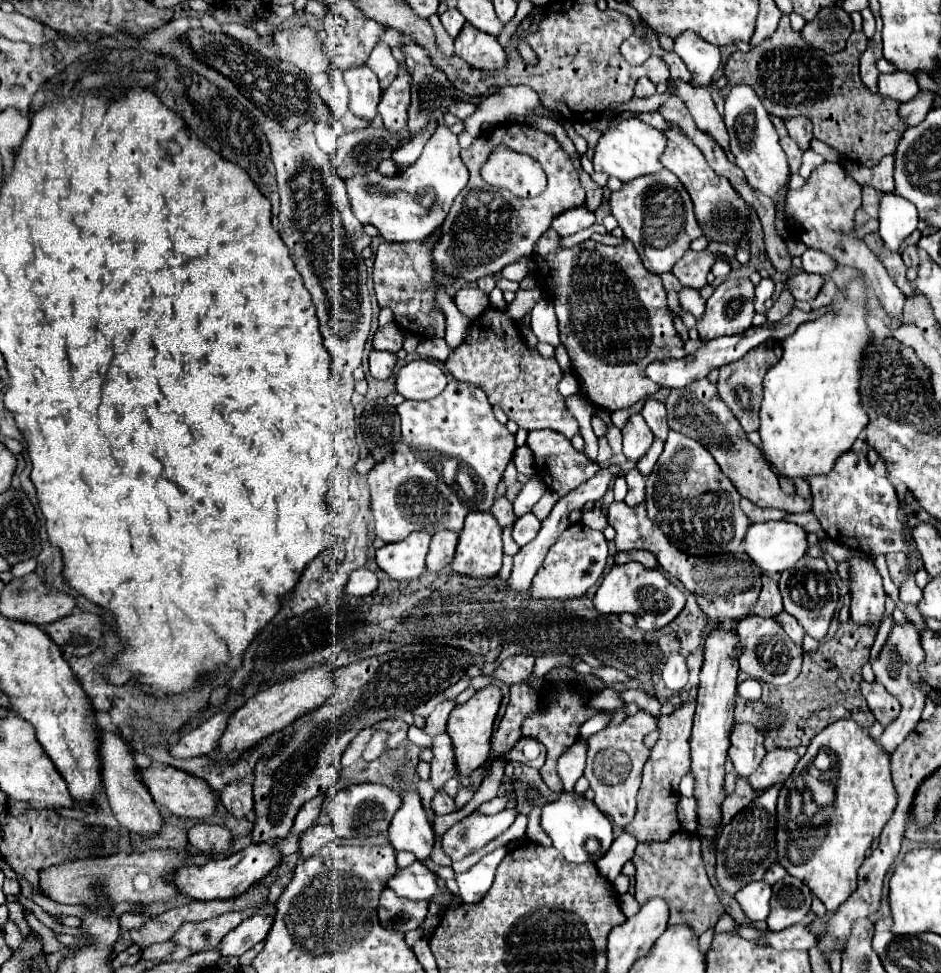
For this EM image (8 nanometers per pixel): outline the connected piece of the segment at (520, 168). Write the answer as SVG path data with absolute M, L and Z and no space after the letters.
M497 145L481 169L485 181L509 189L519 197L539 195L547 187L543 167L523 153L513 153L507 145Z

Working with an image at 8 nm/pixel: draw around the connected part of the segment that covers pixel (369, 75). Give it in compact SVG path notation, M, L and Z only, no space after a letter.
M353 67L345 71L345 83L349 87L349 109L367 121L377 117L377 103L381 99L381 89L377 75L369 67Z

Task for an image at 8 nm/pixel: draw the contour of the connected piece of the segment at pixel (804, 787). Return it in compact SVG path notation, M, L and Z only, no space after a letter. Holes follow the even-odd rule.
M835 721L827 725L813 737L803 759L815 759L821 749L837 757L837 771L835 765L829 773L795 769L779 791L777 863L781 863L789 875L799 877L809 885L811 893L825 903L827 911L837 911L837 907L857 889L857 869L873 839L881 835L881 827L891 819L897 805L897 793L891 781L889 755L881 753L877 741L853 721ZM825 777L827 781L829 777L837 777L835 799L831 793L825 793L825 789L831 789L829 783L825 785Z

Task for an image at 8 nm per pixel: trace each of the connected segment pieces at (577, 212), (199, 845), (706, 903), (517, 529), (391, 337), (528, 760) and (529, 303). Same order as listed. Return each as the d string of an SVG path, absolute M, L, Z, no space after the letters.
M577 207L577 209L569 209L565 213L561 213L557 219L553 219L553 229L561 235L561 237L569 237L585 227L591 227L595 223L595 213L585 209L585 207Z
M207 823L193 825L187 831L187 837L189 837L189 843L195 849L199 849L203 853L209 853L209 855L227 853L229 845L231 845L229 829L219 827L219 825L207 825Z
M677 831L677 835L673 835L665 843L639 843L631 861L637 869L635 899L639 901L639 905L647 903L653 897L665 899L669 905L669 925L685 923L693 927L693 933L699 937L709 927L713 927L725 913L725 907L715 895L715 889L711 887L709 877L705 873L701 857L701 839L697 833Z
M527 513L523 515L521 519L517 519L517 523L513 525L513 541L519 543L519 547L523 547L525 543L531 543L535 537L537 537L537 531L539 531L541 523L539 519L533 515L533 513Z
M389 323L385 327L379 327L373 335L373 347L379 351L393 351L397 353L401 349L403 335L397 323Z
M519 739L519 743L513 747L513 751L509 751L505 755L509 761L519 761L525 763L529 767L543 767L545 763L545 745L539 743L537 739Z
M519 289L519 291L515 293L513 303L507 307L507 313L509 313L511 319L519 321L519 319L521 319L525 313L529 313L529 311L533 309L533 305L535 305L537 301L541 301L541 299L545 299L545 295L543 295L541 289L531 289L531 291Z

